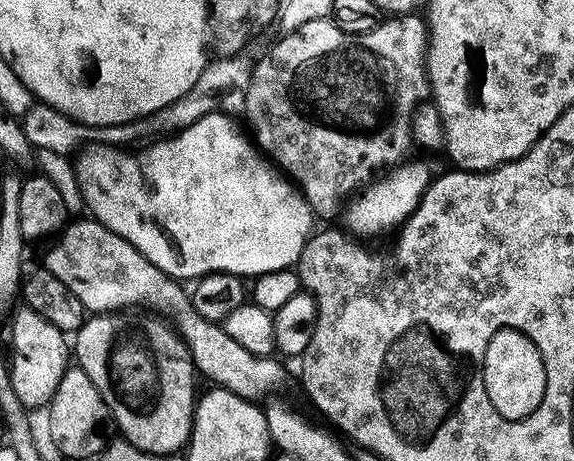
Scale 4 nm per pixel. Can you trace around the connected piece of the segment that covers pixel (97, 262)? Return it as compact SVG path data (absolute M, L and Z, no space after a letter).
M94 219L87 220L75 220L67 226L57 241L53 242L56 244L44 259L44 265L72 290L89 314L117 314L139 308L136 307L138 305L146 305L148 307L145 308L172 319L190 351L195 370L212 381L213 386L234 392L241 399L263 402L262 399L285 383L286 371L277 358L258 358L241 348L228 336L223 326L210 323L200 313L196 313L190 295L177 280L152 265L138 249L102 223Z

